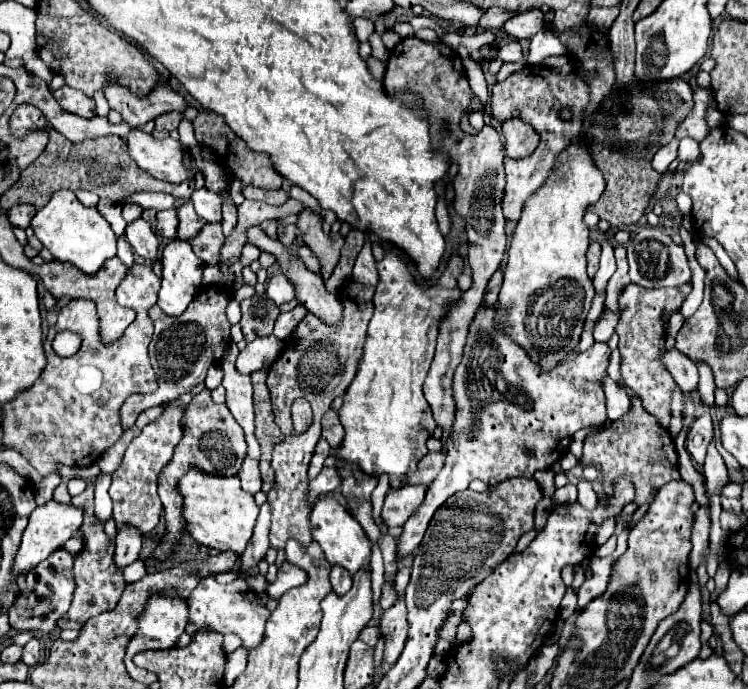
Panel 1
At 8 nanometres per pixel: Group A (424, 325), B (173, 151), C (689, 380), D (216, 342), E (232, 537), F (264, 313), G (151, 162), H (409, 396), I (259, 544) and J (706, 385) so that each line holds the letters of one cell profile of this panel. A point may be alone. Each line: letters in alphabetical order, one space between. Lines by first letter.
A H
B G
C
D
E
F
I
J

